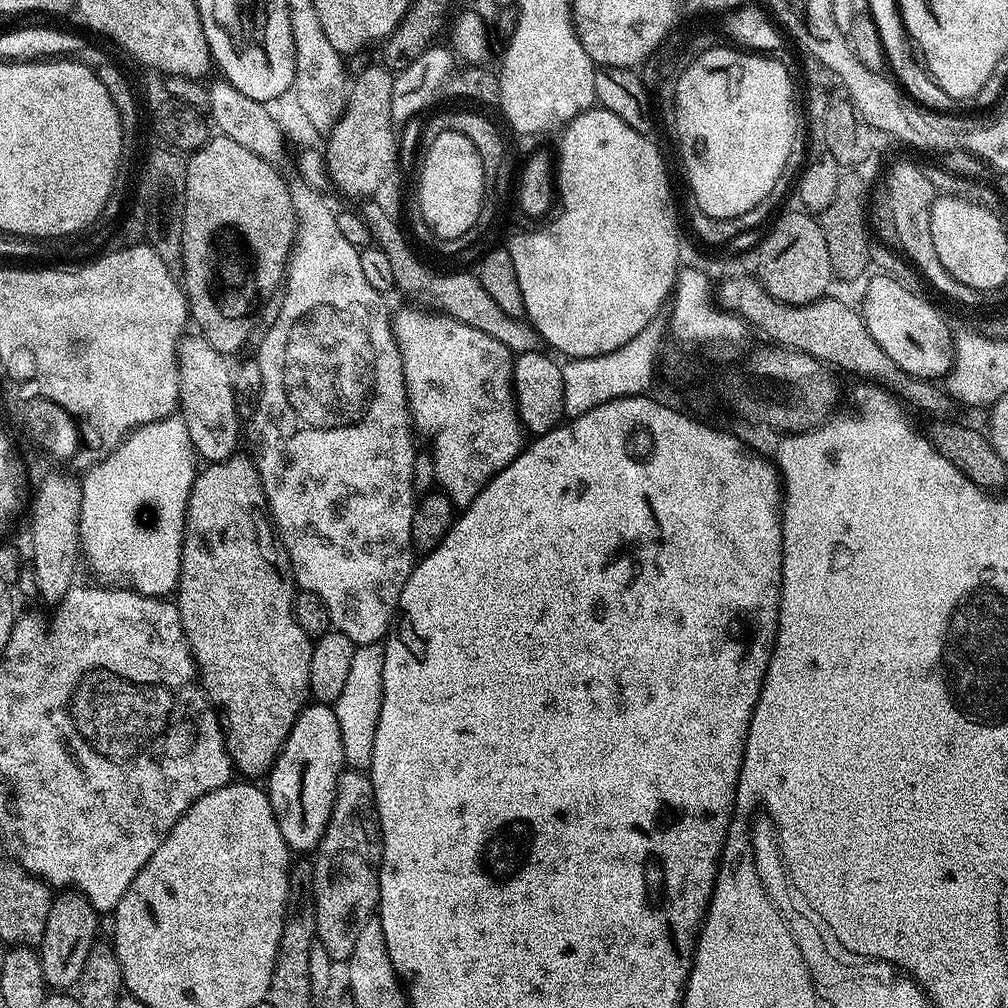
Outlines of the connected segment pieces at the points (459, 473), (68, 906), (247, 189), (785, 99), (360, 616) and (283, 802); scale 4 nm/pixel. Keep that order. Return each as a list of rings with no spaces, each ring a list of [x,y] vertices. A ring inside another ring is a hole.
[[[400,308],[391,317],[391,326],[405,371],[410,424],[432,443],[432,468],[440,483],[439,491],[463,510],[526,447],[512,379],[514,353],[498,338],[490,338],[490,334],[482,334],[482,330],[474,330],[474,326],[466,326],[466,322],[458,322],[439,310],[428,313],[420,308]]]
[[[60,890],[53,895],[50,918],[46,918],[44,941],[38,946],[44,983],[52,990],[68,990],[78,982],[82,966],[86,966],[86,954],[97,943],[96,920],[98,914],[92,903],[75,890]]]
[[[219,134],[209,138],[186,160],[180,255],[182,287],[188,298],[191,323],[200,327],[199,335],[203,340],[210,342],[214,350],[225,354],[238,351],[247,342],[252,332],[252,316],[254,320],[286,276],[288,258],[296,239],[296,215],[288,184],[276,172],[279,171],[258,158],[258,154]]]
[[[713,46],[702,53],[684,72],[679,73],[677,78],[674,124],[676,124],[676,136],[680,139],[680,152],[684,155],[684,172],[688,175],[688,188],[692,191],[693,198],[696,199],[695,207],[712,220],[738,218],[738,214],[746,214],[746,210],[754,210],[754,206],[758,206],[758,202],[767,198],[782,174],[792,144],[791,79],[784,76],[784,68],[776,68],[776,64],[768,64],[768,60],[751,60],[749,56],[736,56],[734,52],[732,46],[726,46],[726,48]]]
[[[402,426],[381,430],[376,434],[368,432],[368,440],[338,440],[340,432],[246,432],[246,440],[252,443],[250,455],[256,462],[256,469],[264,487],[264,499],[270,519],[278,529],[278,540],[282,545],[288,561],[292,563],[292,574],[297,589],[313,592],[326,602],[330,610],[332,627],[337,632],[346,634],[350,642],[357,646],[361,644],[379,644],[389,635],[390,625],[400,607],[402,586],[406,586],[406,578],[410,578],[414,567],[414,549],[412,547],[412,519],[416,513],[418,503],[417,493],[412,493],[412,475],[416,472],[416,448],[413,437],[407,437]]]
[[[309,703],[294,722],[266,777],[268,801],[272,804],[278,830],[282,830],[282,838],[293,853],[311,853],[324,836],[332,808],[336,805],[338,778],[345,768],[342,730],[338,730],[335,707]]]

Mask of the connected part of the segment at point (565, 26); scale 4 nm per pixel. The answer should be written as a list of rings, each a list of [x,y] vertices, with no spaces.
[[[536,4],[533,8],[524,8],[518,18],[518,26],[512,36],[507,37],[508,49],[504,52],[504,61],[498,69],[500,90],[500,108],[508,119],[508,124],[516,132],[524,136],[532,136],[535,132],[552,132],[563,129],[575,116],[587,112],[596,104],[594,78],[597,65],[586,54],[582,42],[576,37],[576,29],[567,11],[551,8],[548,4]]]

